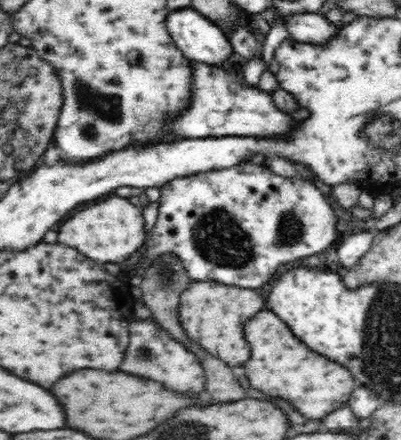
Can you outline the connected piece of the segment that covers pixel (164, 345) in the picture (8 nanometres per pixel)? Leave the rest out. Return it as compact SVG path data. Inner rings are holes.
M137 319L130 323L129 332L131 344L127 348L121 370L141 376L141 378L157 380L165 388L181 392L185 396L195 396L203 390L203 368L201 368L201 362L197 360L197 356L193 352L189 352L187 348L181 348L181 344L175 342L154 319ZM137 354L153 354L153 358L145 360Z

